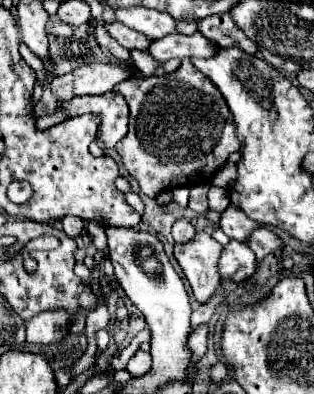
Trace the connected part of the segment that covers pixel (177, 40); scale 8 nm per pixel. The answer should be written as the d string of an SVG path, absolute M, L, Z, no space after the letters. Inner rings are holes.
M177 32L167 34L165 38L159 40L151 40L149 44L149 54L153 54L153 58L157 58L159 62L167 62L171 58L209 58L215 54L217 46L213 46L215 42L207 40L201 32L195 32L191 36L181 36Z

